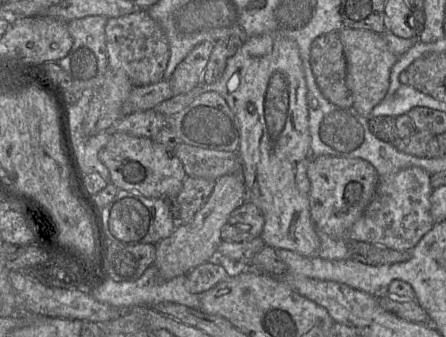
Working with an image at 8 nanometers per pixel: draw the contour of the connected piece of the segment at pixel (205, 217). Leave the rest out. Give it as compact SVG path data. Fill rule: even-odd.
M243 171L221 176L215 181L211 195L187 224L178 224L173 233L156 245L154 265L164 281L187 275L195 267L209 262L222 242L221 229L231 213L247 201L247 188Z

